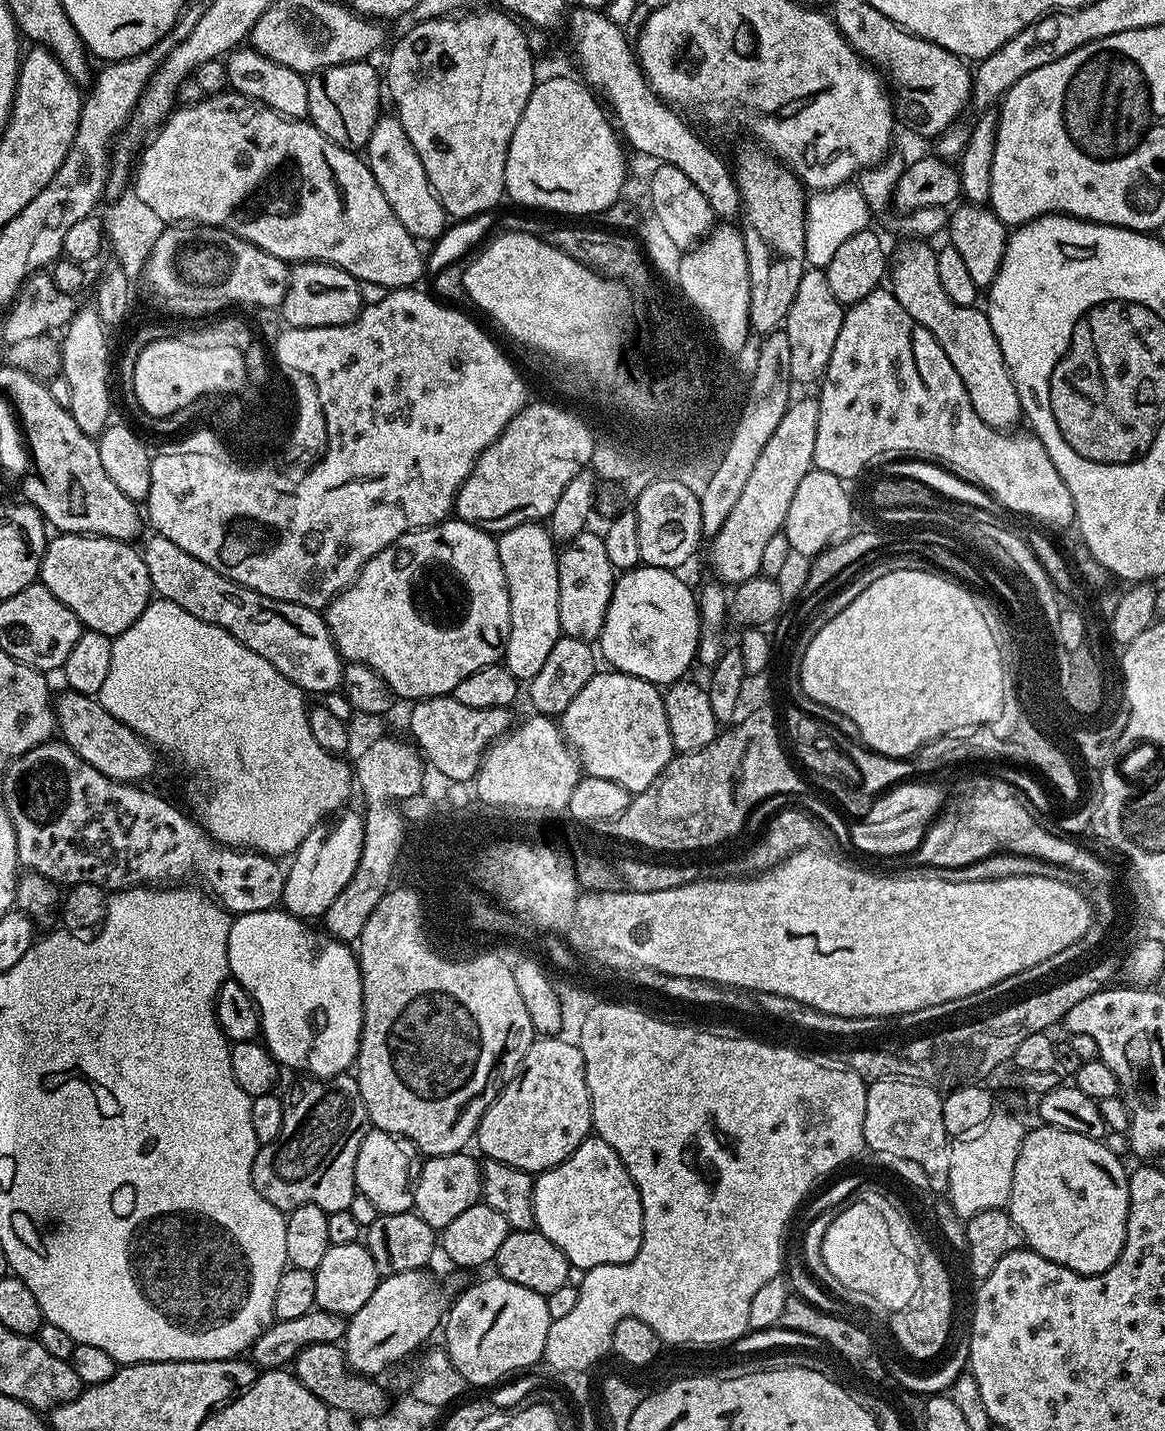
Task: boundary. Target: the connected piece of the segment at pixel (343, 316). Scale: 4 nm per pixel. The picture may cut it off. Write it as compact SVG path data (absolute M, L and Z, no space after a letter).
M300 262L291 269L288 293L278 312L284 315L283 323L289 328L321 328L350 322L361 307L360 285L349 272L334 264Z

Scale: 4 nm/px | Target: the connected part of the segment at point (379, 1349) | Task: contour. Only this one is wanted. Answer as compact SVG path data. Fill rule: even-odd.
M421 1270L419 1272L395 1272L393 1276L385 1276L381 1279L380 1285L370 1294L366 1306L358 1310L354 1315L347 1317L348 1329L344 1332L342 1347L344 1359L352 1372L365 1377L379 1377L383 1368L404 1360L415 1348L423 1349L432 1331L441 1327L446 1316L446 1300L444 1304L444 1292L440 1284L431 1276L431 1271Z

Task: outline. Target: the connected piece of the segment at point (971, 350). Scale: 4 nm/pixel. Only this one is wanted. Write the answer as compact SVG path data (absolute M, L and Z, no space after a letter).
M920 238L909 240L909 244L897 250L896 261L893 264L891 261L890 290L898 298L902 310L906 310L914 322L930 330L938 346L946 350L946 358L950 358L950 366L958 370L958 378L962 378L962 386L966 386L970 406L978 418L992 428L1015 429L1015 424L1022 420L1020 399L1002 358L998 338L994 338L994 330L990 330L987 311L980 309L979 312L979 307L954 303L942 286L942 278L938 278L937 249Z

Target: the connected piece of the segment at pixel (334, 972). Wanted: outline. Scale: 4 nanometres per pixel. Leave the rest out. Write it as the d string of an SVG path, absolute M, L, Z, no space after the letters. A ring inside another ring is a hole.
M279 907L271 908L270 910L262 910L261 912L241 912L232 921L232 929L230 930L230 938L228 939L228 971L230 973L231 979L237 980L242 987L248 991L250 998L254 1003L256 1003L256 1009L260 1012L260 1036L262 1037L262 1043L265 1048L268 1049L268 1053L276 1059L277 1064L283 1066L285 1069L293 1068L296 1072L304 1072L300 1074L307 1074L312 1078L327 1078L329 1076L343 1076L355 1065L356 1055L360 1049L360 1039L362 1038L362 1022L364 1021L364 998L362 996L362 978L360 977L360 961L358 959L357 953L352 952L347 943L342 940L337 940L336 937L328 935L327 932L321 930L319 927L313 926L309 921L301 920L298 916L292 916L289 912L281 910Z

